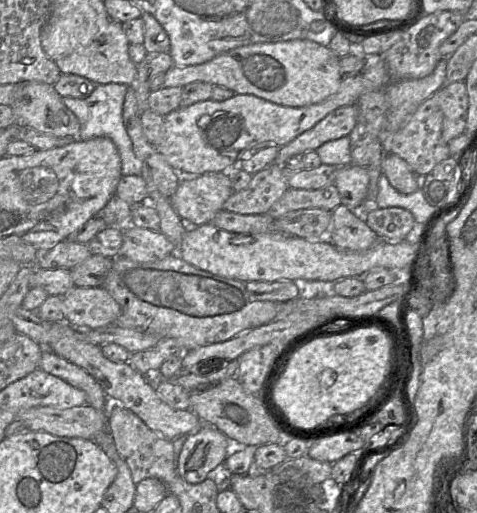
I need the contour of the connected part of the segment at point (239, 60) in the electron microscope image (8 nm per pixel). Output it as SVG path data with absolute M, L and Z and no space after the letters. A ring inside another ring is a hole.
M310 40L257 43L232 49L199 65L173 66L165 74L163 88L206 82L278 105L305 107L320 103L338 91L342 81L339 63L340 58L329 47Z

